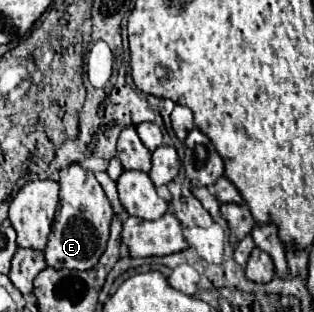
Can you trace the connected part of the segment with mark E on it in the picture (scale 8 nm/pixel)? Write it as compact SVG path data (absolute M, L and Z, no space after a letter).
M73 163L61 169L59 179L59 211L53 221L53 231L49 233L45 247L45 261L55 269L77 269L87 271L97 265L99 257L105 251L109 239L109 225L113 219L113 207L107 199L103 187L91 171L85 171L81 165Z

